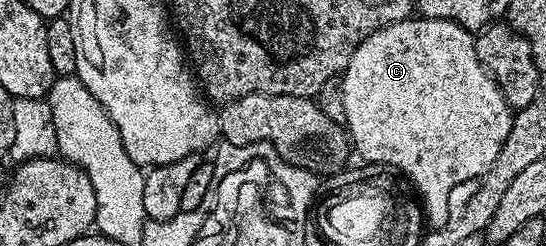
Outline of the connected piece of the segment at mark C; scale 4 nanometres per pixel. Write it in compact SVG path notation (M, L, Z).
M410 18L396 20L395 23L389 24L385 28L375 30L355 50L355 54L351 54L351 62L346 66L341 76L341 85L343 86L343 110L345 111L344 127L349 133L352 151L356 155L358 152L365 164L386 164L388 168L396 168L415 189L423 209L424 219L430 229L443 227L451 218L449 203L453 200L453 191L460 184L467 183L468 180L476 181L489 169L491 162L495 162L499 150L503 150L503 142L507 142L507 134L513 125L514 109L510 108L509 103L505 101L497 81L479 62L474 33L468 32L466 28L459 26L453 20Z

